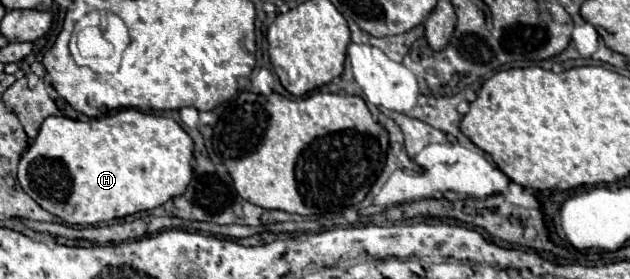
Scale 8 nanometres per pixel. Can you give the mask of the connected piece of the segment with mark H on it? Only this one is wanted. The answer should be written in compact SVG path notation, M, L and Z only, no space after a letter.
M120 109L86 123L70 117L48 117L36 141L20 159L18 183L42 209L62 221L70 225L96 225L160 207L172 197L182 195L192 181L192 157L194 141L172 117L150 115L138 109Z

